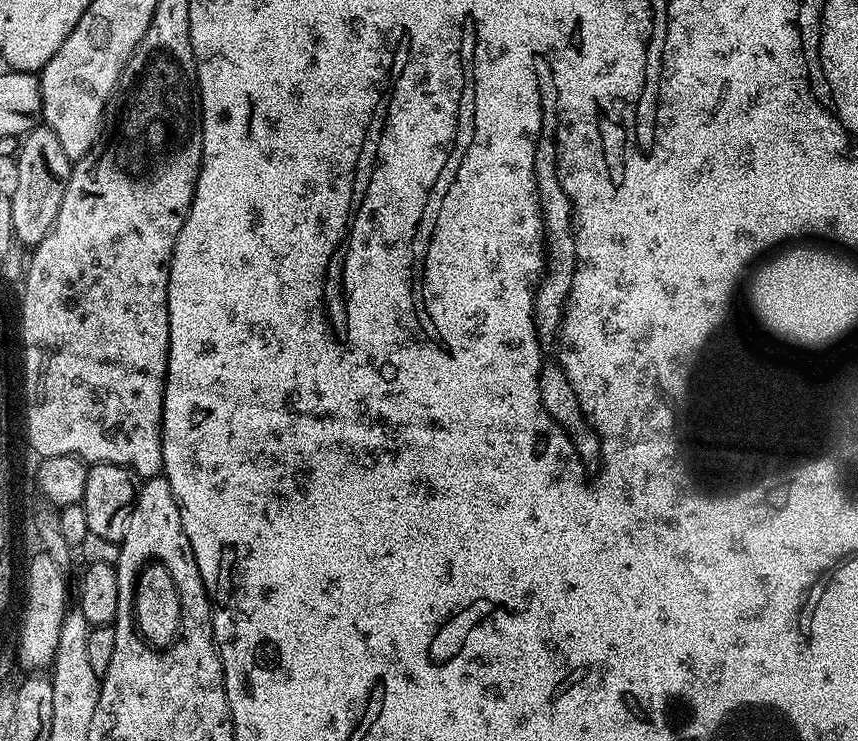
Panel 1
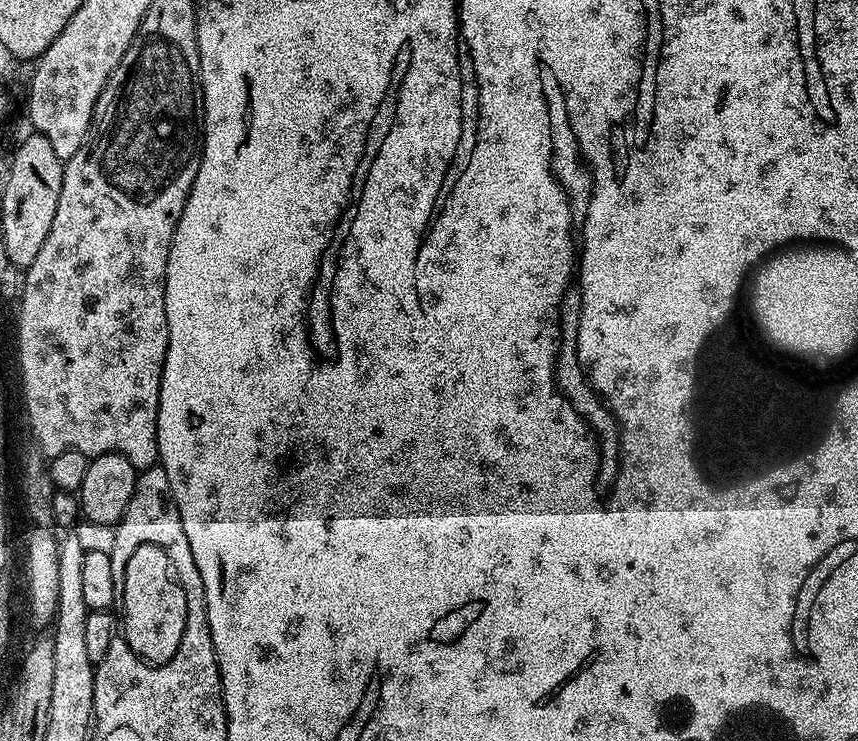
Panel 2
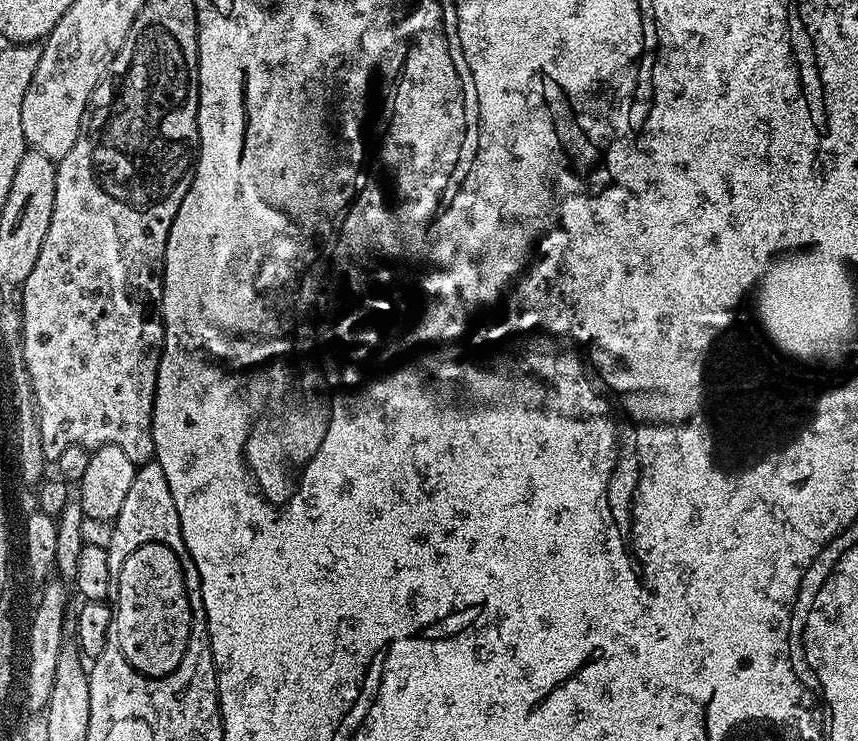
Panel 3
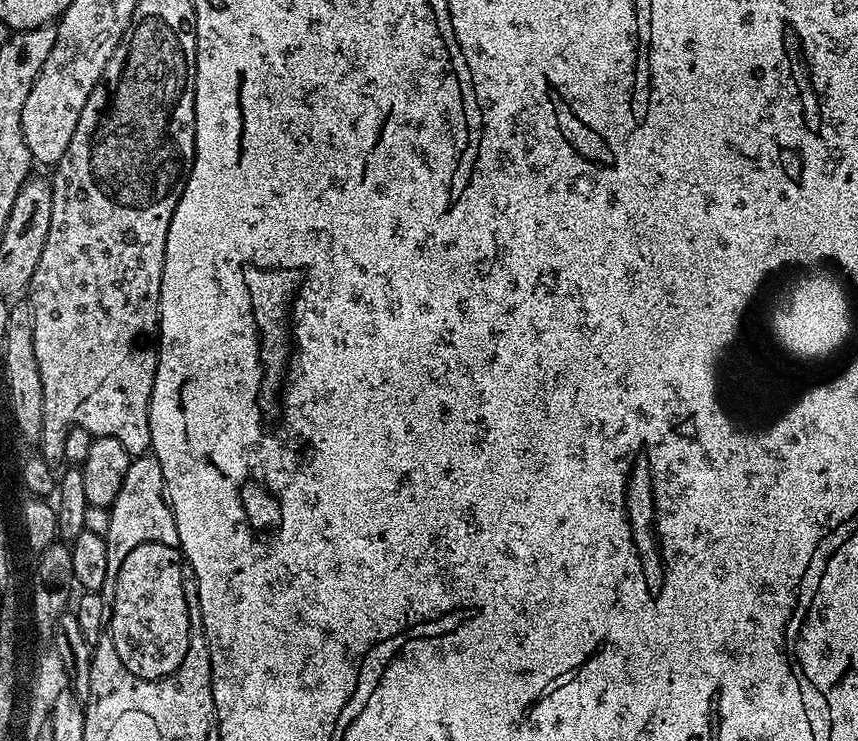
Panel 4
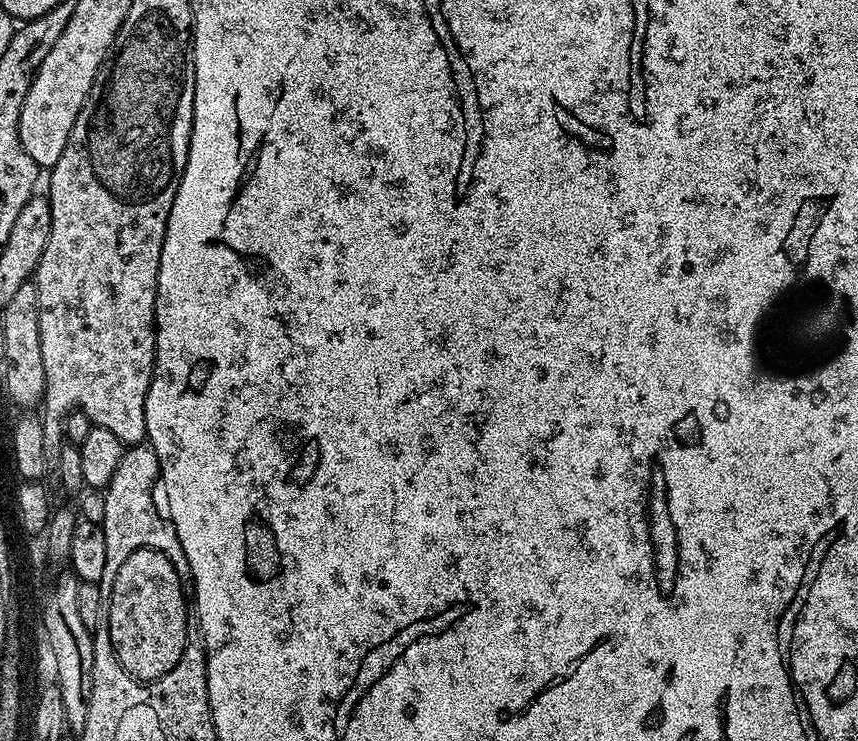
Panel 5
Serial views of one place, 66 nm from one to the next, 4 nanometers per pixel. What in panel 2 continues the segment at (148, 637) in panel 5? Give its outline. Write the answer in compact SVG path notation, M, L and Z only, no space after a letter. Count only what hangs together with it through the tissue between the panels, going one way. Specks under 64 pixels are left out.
M143 544L134 550L126 564L120 604L124 606L120 616L122 635L136 656L155 665L169 661L177 653L185 632L186 598L164 548Z

